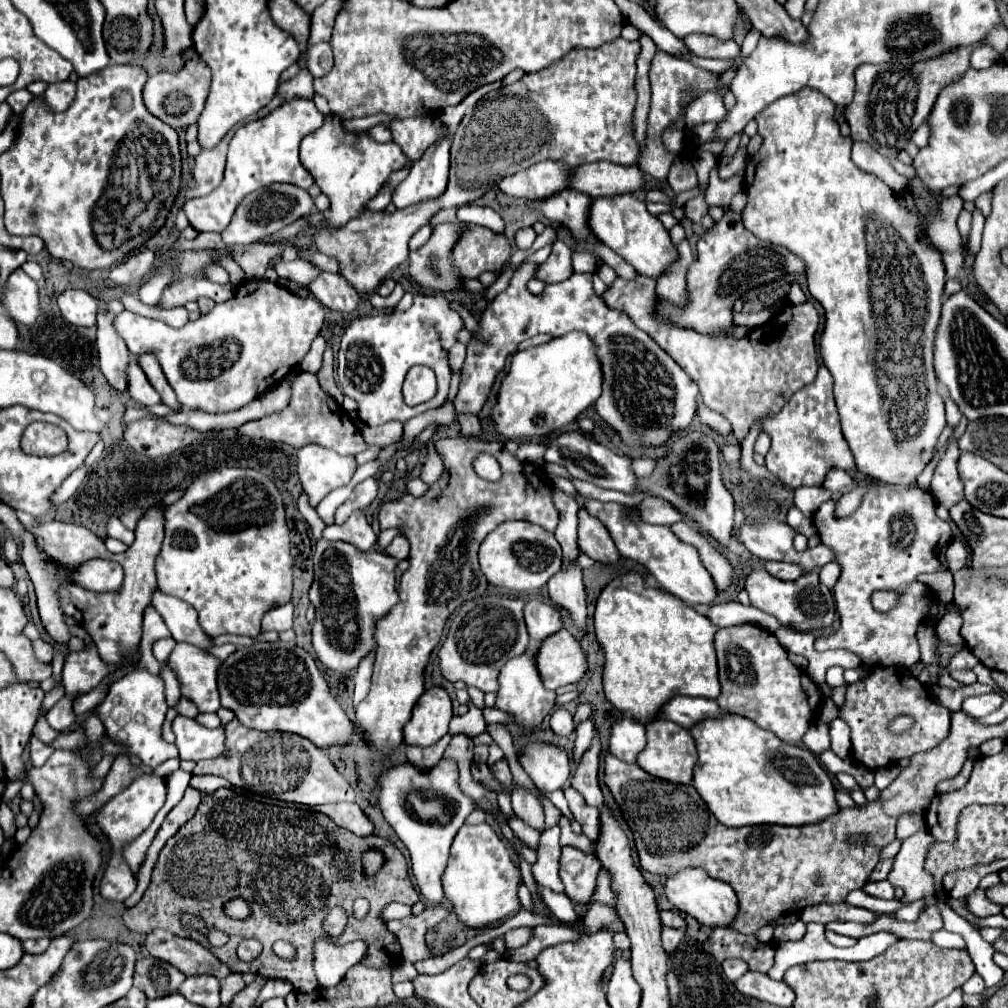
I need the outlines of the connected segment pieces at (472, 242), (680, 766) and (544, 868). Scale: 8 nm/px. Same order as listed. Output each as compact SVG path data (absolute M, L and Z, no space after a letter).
M456 209L440 211L432 219L432 229L440 223L462 225L462 233L454 245L454 265L464 277L478 277L484 271L500 271L510 259L510 241L502 233L482 226L468 226L456 219Z
M664 719L650 721L646 725L646 731L648 731L648 745L638 755L638 765L646 773L650 773L650 775L654 775L658 779L672 781L672 783L678 783L678 785L690 785L692 771L694 771L696 757L698 757L690 731L676 725L676 723L672 723L672 721L664 721Z
M556 827L546 829L542 833L540 845L538 845L538 863L532 865L532 873L542 887L550 887L552 891L562 893L564 885L558 877L558 871L560 871L560 845L558 845L560 835L558 833L560 829Z

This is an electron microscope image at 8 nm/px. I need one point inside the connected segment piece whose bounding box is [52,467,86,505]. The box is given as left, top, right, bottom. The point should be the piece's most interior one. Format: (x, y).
(75, 480)

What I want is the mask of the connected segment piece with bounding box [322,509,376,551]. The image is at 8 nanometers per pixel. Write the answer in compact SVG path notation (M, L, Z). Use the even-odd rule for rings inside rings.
M356 509L350 519L342 525L326 525L322 531L324 539L330 541L348 541L356 547L360 547L362 551L374 549L376 545L376 533L372 531L370 523L366 521L366 515L362 509Z

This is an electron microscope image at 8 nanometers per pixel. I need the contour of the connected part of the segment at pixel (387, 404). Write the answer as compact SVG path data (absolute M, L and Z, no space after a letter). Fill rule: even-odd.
M414 295L414 303L408 311L384 311L354 319L342 333L336 355L336 375L342 393L358 403L360 421L370 427L388 421L406 423L428 409L440 407L450 387L448 349L456 343L456 331L462 325L460 315L448 307L444 295ZM414 365L426 365L436 373L438 393L422 405L408 407L402 399L402 381Z

